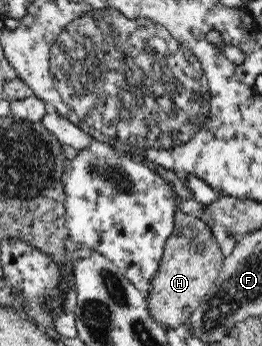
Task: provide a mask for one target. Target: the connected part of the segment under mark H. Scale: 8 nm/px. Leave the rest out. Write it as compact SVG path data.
M176 211L172 232L164 243L156 272L152 275L146 306L152 320L158 321L165 330L174 330L189 322L191 314L208 295L209 288L218 278L223 260L213 231L199 217Z

